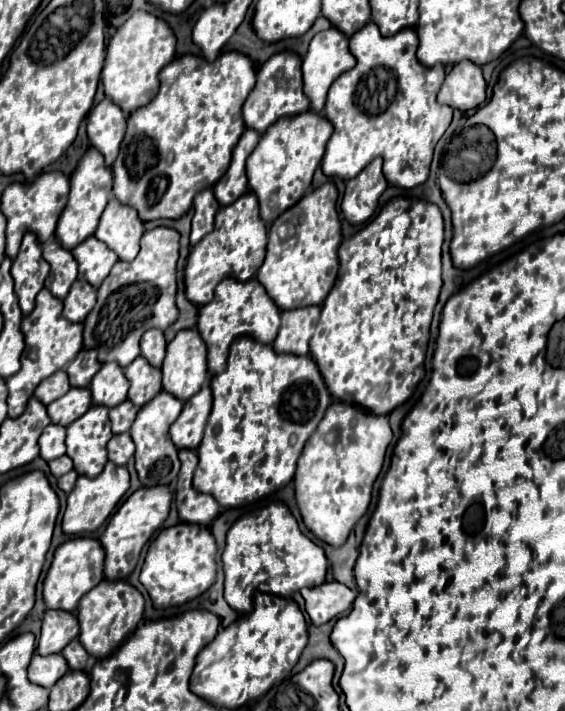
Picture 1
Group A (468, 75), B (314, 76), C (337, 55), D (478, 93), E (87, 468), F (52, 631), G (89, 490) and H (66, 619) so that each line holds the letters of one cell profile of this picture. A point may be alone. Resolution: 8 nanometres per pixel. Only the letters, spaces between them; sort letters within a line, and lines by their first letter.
A D
B C
E
F H
G

